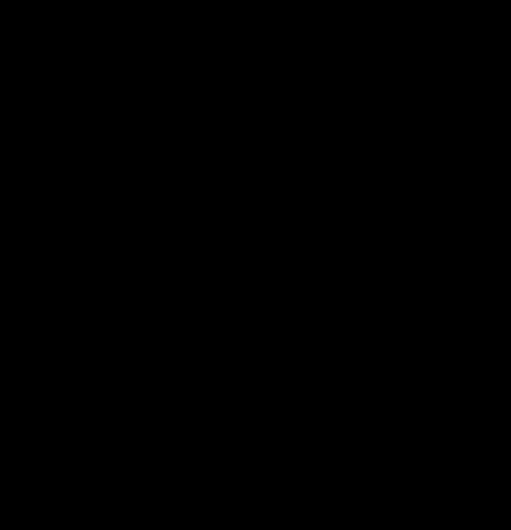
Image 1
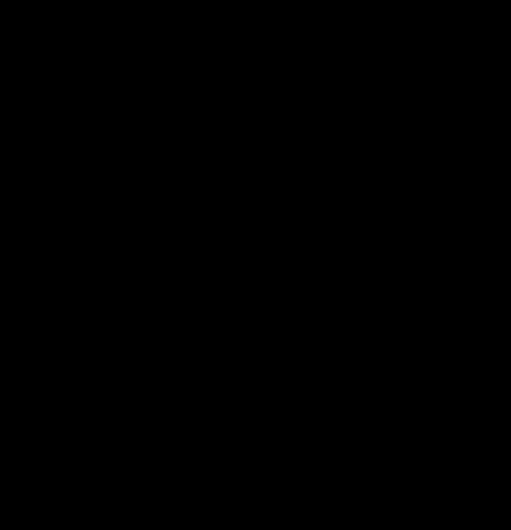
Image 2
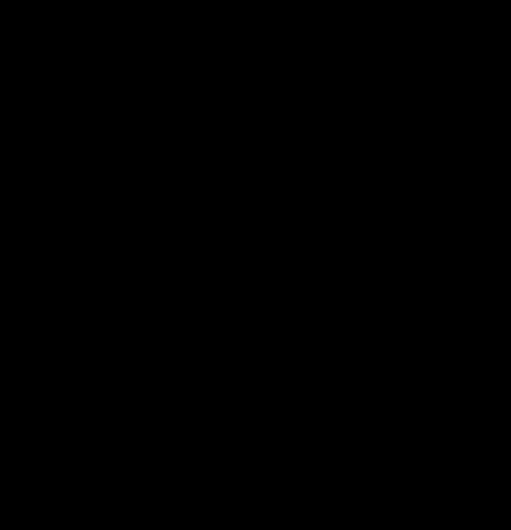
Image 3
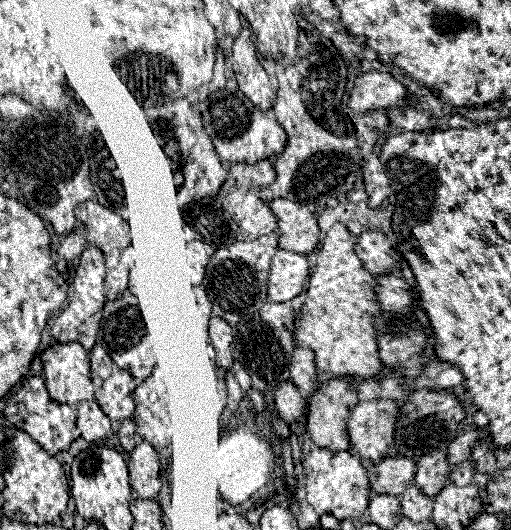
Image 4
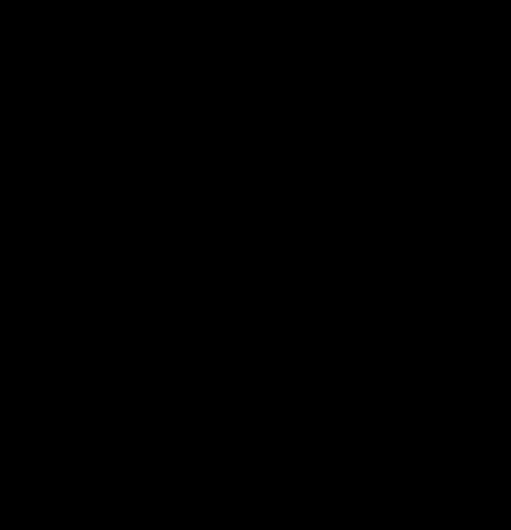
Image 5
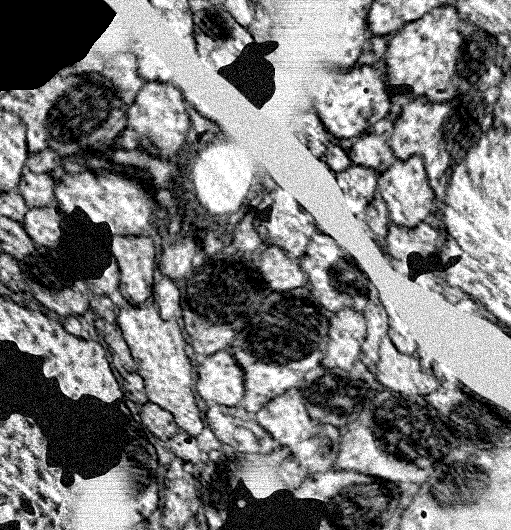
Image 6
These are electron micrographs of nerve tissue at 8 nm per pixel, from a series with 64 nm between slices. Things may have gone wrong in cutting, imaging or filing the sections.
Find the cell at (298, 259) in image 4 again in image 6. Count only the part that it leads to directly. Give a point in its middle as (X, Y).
(220, 385)

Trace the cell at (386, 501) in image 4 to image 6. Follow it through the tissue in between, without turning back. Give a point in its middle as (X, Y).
(35, 189)

